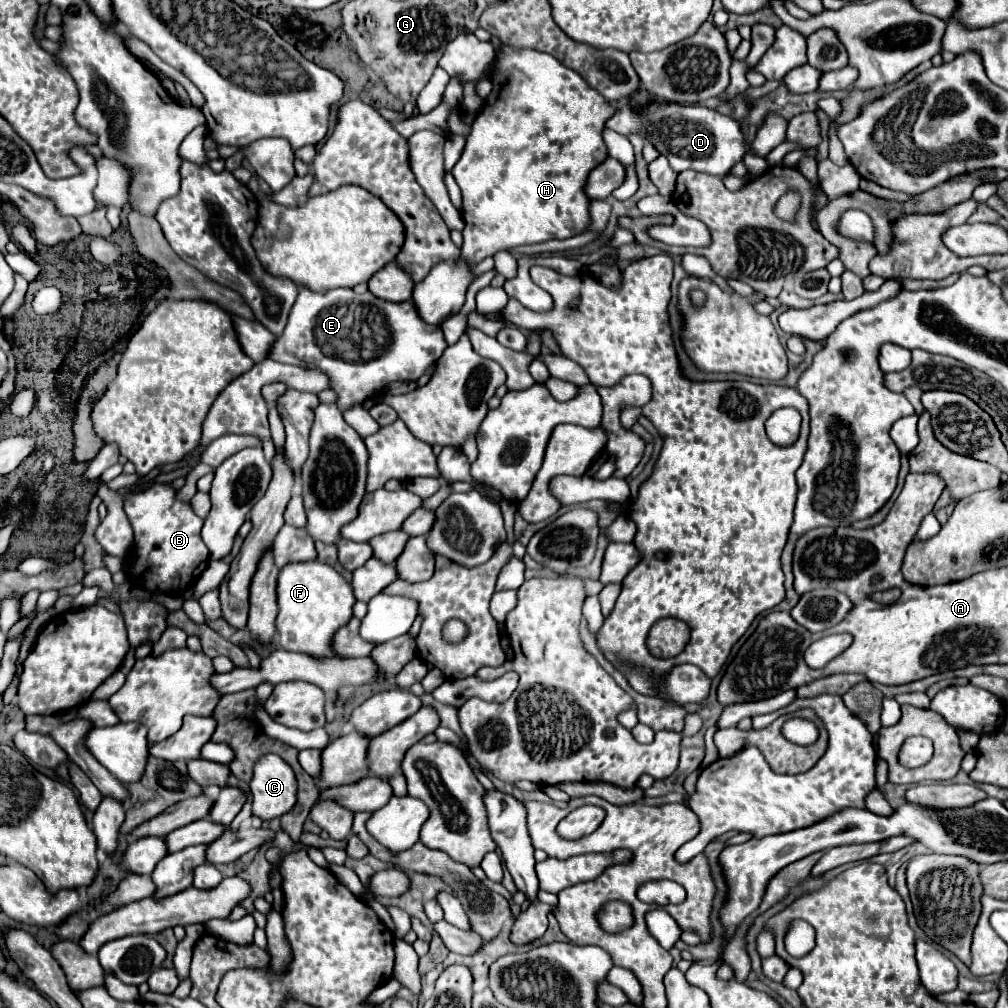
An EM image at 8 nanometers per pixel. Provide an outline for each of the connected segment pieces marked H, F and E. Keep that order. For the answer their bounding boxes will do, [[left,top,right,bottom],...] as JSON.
[[452,45,614,265],[276,559,356,657],[268,287,446,413]]

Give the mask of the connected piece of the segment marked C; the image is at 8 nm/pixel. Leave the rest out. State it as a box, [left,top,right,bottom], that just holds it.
[248,755,296,821]

